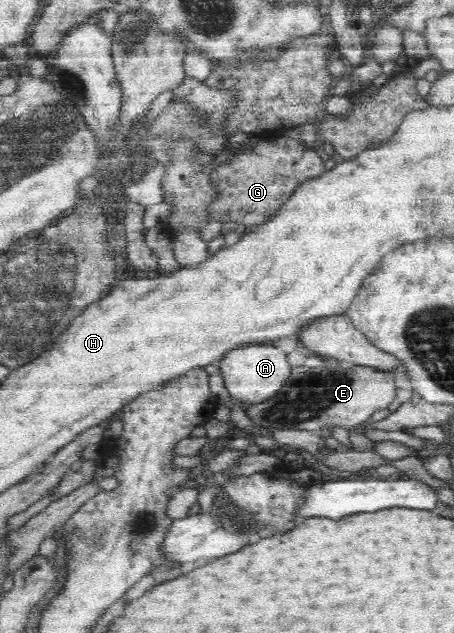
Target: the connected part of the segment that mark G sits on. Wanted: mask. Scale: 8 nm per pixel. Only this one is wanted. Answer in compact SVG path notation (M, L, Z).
M279 137L274 141L259 141L258 143L253 143L252 147L247 148L246 146L241 146L241 150L237 151L230 159L225 163L216 166L216 170L211 172L213 187L218 190L218 198L214 201L214 208L211 210L211 217L215 217L216 220L223 222L231 222L231 220L237 220L237 222L243 222L247 226L255 226L265 223L269 218L271 218L279 209L283 208L283 204L289 200L293 195L296 188L303 184L306 180L321 176L325 172L325 165L323 160L319 157L317 150L314 148L308 148L302 140L292 140L291 138Z

